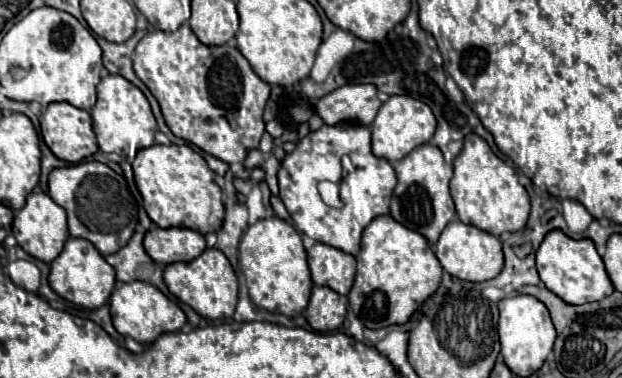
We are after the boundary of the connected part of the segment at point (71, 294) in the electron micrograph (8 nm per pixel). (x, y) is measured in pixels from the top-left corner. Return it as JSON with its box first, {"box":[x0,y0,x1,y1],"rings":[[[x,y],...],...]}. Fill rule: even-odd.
{"box":[50,237,116,309],"rings":[[[70,237],[60,257],[50,263],[50,285],[66,301],[72,301],[86,309],[98,309],[104,303],[108,303],[116,287],[116,273],[112,265],[104,261],[104,257],[96,251],[96,247],[90,241]]]}

